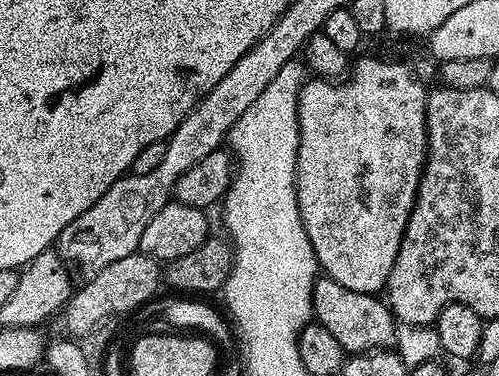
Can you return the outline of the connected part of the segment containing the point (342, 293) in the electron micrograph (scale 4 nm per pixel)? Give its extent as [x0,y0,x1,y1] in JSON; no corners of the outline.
[311,276,397,355]

